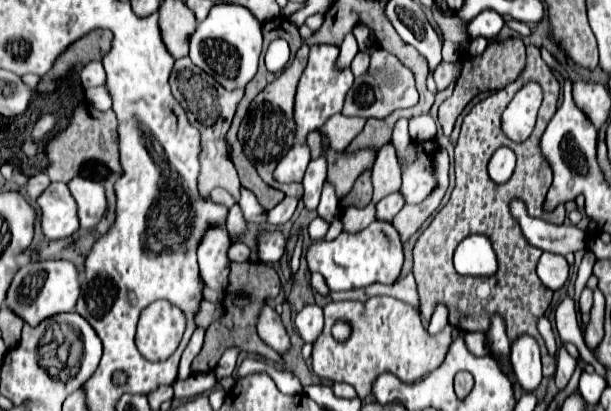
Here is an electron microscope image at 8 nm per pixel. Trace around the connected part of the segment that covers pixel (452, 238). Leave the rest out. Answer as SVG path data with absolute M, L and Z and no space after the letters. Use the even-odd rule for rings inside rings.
M528 46L526 52L528 52L526 68L520 74L520 78L516 82L508 84L506 88L496 90L494 94L490 94L482 102L478 102L470 110L470 114L464 118L460 138L456 142L456 186L452 190L448 204L432 218L428 228L418 236L416 246L414 246L412 274L418 284L420 302L432 302L432 314L438 304L444 304L448 308L450 326L464 330L464 332L470 330L470 332L486 334L490 330L492 316L498 314L506 322L506 334L508 334L510 342L514 342L522 334L530 334L542 348L544 376L552 376L556 372L556 360L550 358L545 343L542 342L542 336L536 330L536 320L548 310L550 300L552 300L552 290L546 288L540 282L540 278L536 276L536 262L538 262L542 250L530 246L528 240L520 234L518 222L510 216L508 202L512 198L522 198L526 202L528 214L532 218L544 218L546 222L552 222L552 224L562 224L566 218L564 204L560 204L554 210L554 214L546 214L542 210L542 202L544 202L546 192L552 184L552 170L550 170L550 166L546 166L546 160L542 158L542 154L538 150L538 140L540 140L546 124L550 122L550 118L556 112L560 84L558 84L554 72L548 68L548 64L542 60L540 48ZM528 82L538 82L542 86L544 102L542 102L538 122L536 122L532 136L526 142L516 144L516 142L508 140L506 134L502 132L500 116L502 116L504 108L508 106L508 102L514 98L514 94ZM500 146L512 148L518 156L516 170L514 170L512 178L504 184L496 184L488 176L488 160L492 158L492 154ZM470 234L486 234L492 240L492 246L498 256L498 272L494 276L490 276L488 280L486 278L472 278L474 290L470 288L468 276L460 276L452 264L452 254L454 254L456 246ZM486 282L490 286L490 296L480 296L480 286ZM468 310L470 310L470 320L468 320Z

